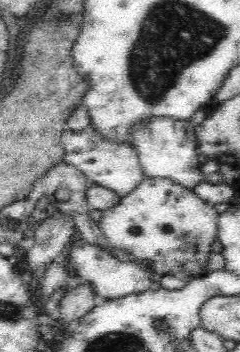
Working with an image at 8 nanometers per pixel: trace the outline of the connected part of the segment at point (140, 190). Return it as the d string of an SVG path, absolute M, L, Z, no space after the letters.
M145 176L129 195L120 197L120 202L109 209L104 209L99 227L110 246L128 253L133 260L151 261L151 272L161 275L162 289L175 291L187 286L194 277L208 272L209 257L213 245L217 243L219 214L213 205L205 203L192 190L175 183L170 179Z

